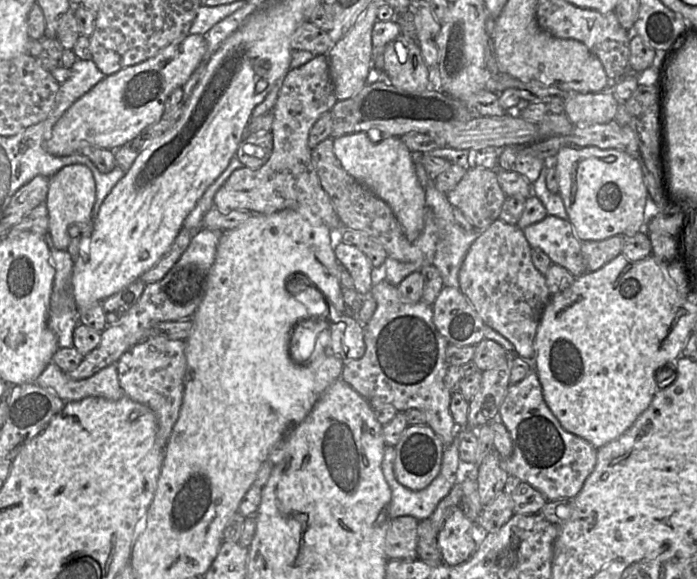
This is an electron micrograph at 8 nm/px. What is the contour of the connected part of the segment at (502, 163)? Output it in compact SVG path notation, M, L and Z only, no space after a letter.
M508 145L500 149L498 168L517 172L530 183L538 179L543 166L544 161L535 156L529 145Z

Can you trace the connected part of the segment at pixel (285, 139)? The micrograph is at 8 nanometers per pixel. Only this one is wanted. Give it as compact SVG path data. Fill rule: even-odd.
M326 55L315 56L299 68L290 69L284 76L272 110L274 145L269 160L259 169L242 167L235 170L216 192L213 206L222 213L242 210L252 214L271 214L293 209L307 218L319 218L332 231L341 231L344 227L321 185L308 146L312 127L337 101Z

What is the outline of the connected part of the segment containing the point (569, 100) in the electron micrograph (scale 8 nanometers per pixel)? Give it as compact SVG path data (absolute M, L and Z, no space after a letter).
M612 91L572 93L565 99L565 114L574 126L604 124L615 120L618 105Z

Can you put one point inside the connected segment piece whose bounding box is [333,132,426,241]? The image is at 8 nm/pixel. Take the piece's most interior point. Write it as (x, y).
(386, 167)

